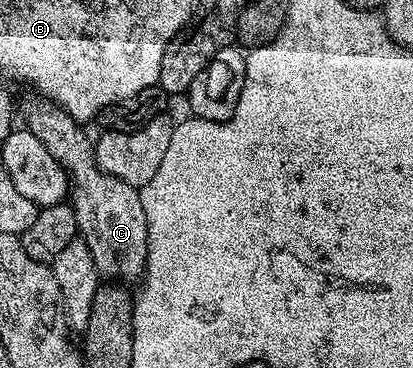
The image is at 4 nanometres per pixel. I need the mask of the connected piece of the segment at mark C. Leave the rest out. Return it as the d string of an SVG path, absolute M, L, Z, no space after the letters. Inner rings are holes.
M38 100L39 102L31 102L27 106L27 122L25 122L26 129L33 132L33 136L37 136L37 140L41 140L41 144L45 144L45 148L49 148L49 152L52 153L53 158L63 165L64 170L67 172L69 179L69 205L72 210L75 211L75 224L78 233L81 235L81 241L89 248L89 252L93 256L93 264L97 268L100 279L103 280L115 280L111 278L120 278L123 282L135 282L138 283L142 279L147 268L147 221L145 220L145 208L141 208L141 196L139 190L136 187L125 184L125 180L117 180L113 176L104 174L99 169L97 160L95 159L95 144L92 135L87 135L82 125L76 122L73 116L69 116L64 110L59 109L54 102L50 100Z

